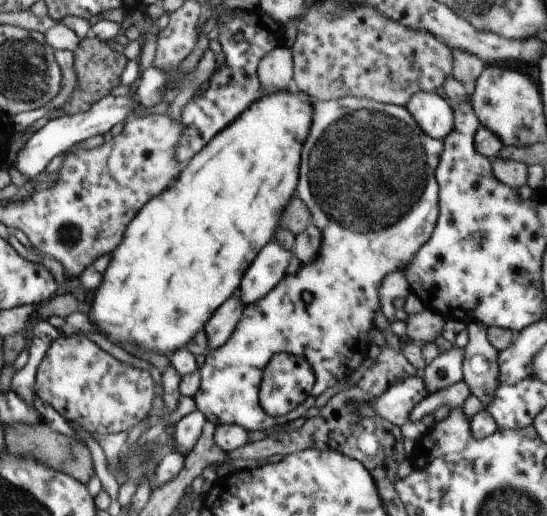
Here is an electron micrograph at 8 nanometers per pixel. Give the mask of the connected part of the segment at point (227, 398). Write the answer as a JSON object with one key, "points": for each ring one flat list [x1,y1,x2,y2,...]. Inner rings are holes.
{"points":[[354,96,311,102,314,109,312,133,302,149,296,193,308,205,314,217,313,224,322,231,320,249,311,262,301,264,293,275,286,274,270,293,248,305,230,339,218,349,206,353,200,361,201,384,193,398,197,409,217,426,238,424,248,431,264,431,306,417,308,409,316,405,316,397,347,378,373,353,374,345,368,339,368,333,376,327,374,313,381,309,378,288,388,274,404,273,416,252,431,238,437,224,439,185,435,173,443,150,442,140,426,135,412,114,402,106],[282,352,303,357,311,365,315,381,310,395,295,410,284,417,271,418,260,405,259,387,266,364]]}

